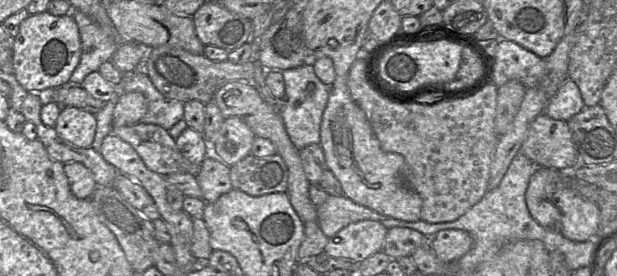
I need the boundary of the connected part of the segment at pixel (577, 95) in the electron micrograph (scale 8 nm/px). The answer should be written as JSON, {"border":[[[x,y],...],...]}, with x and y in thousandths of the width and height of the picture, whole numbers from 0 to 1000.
{"border":[[[919,283],[888,370],[882,409],[895,431],[921,438],[947,391],[948,377],[937,308]]]}

